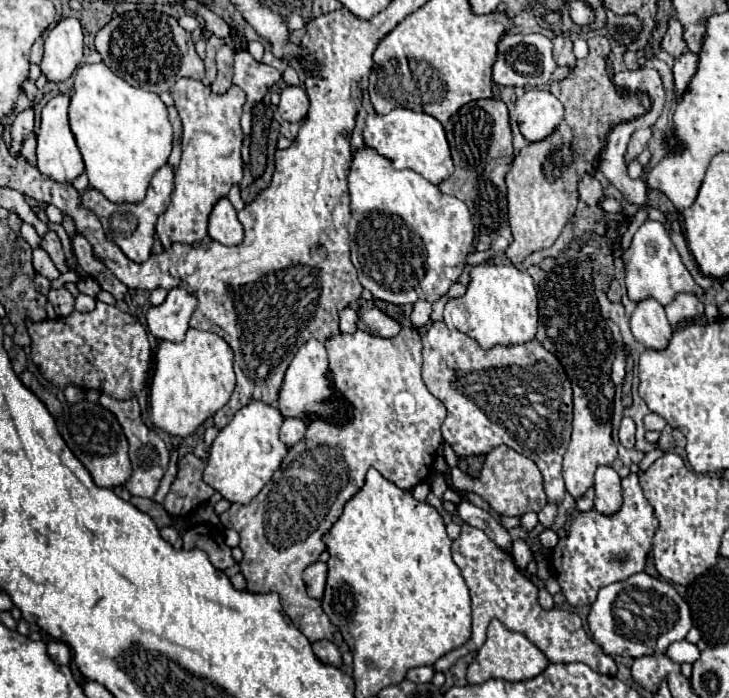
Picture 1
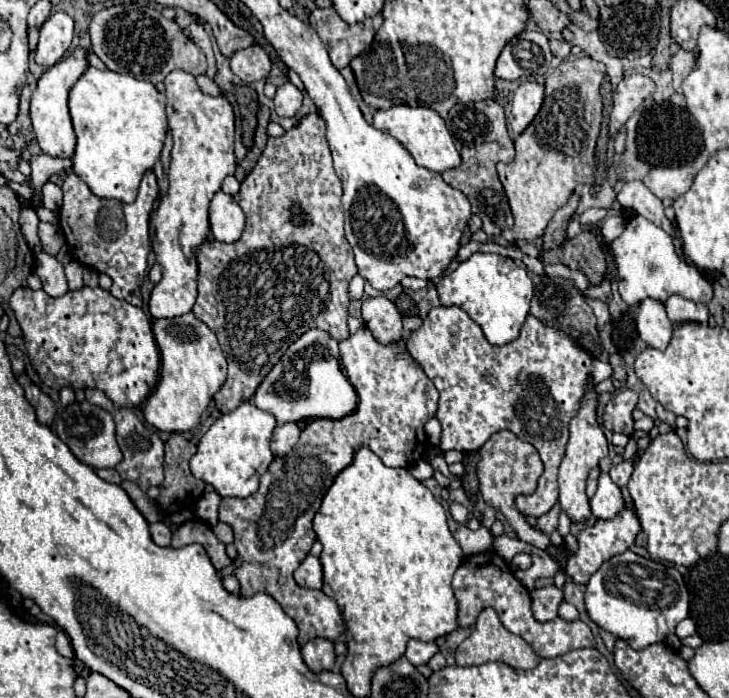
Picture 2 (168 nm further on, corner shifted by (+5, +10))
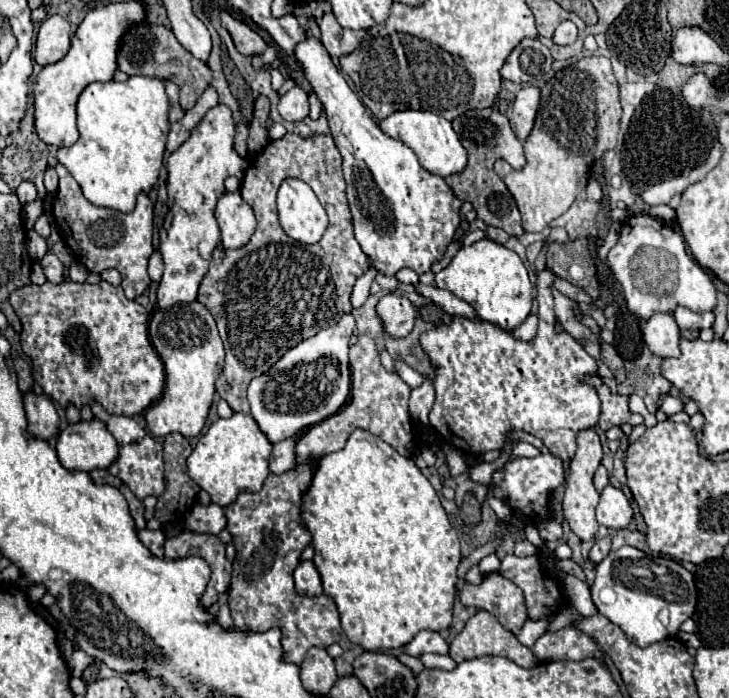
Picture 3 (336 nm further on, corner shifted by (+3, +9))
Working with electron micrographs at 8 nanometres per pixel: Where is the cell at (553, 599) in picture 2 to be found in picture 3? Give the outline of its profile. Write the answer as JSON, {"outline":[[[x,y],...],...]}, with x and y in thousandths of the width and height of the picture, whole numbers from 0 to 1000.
{"outline":[[[722,888],[719,897],[716,897],[716,903],[713,903],[713,908],[711,908],[711,917],[713,917],[719,926],[730,928],[733,920],[735,920],[746,905],[749,905],[749,894],[746,894],[746,891]]]}

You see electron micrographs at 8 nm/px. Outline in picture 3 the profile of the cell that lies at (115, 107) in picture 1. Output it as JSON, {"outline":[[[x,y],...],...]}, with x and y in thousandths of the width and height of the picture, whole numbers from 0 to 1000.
{"outline":[[[178,109],[173,117],[129,117],[115,126],[107,143],[107,183],[110,198],[93,212],[80,212],[77,226],[110,264],[112,278],[132,295],[181,304],[187,281],[206,275],[217,261],[217,246],[225,229],[225,209],[233,189],[233,143],[228,138],[225,115],[206,109]]]}

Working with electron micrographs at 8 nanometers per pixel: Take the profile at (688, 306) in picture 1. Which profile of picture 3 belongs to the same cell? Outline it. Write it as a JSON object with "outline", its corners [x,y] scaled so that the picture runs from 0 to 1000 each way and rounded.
{"outline":[[[936,438],[927,441],[925,456],[936,473],[960,473],[963,470],[963,453],[944,441],[936,441]]]}

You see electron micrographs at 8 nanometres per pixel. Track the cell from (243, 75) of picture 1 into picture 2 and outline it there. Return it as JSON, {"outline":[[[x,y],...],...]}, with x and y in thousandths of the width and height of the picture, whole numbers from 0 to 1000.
{"outline":[[[346,64],[340,70],[324,73],[316,82],[316,99],[335,119],[346,119],[346,116],[365,113],[370,107],[370,85],[359,67]]]}

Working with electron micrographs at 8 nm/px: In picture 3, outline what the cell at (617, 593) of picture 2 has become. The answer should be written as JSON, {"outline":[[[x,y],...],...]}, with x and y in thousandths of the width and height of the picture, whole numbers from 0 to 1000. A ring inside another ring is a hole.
{"outline":[[[870,782],[840,788],[818,811],[818,831],[809,845],[820,877],[850,897],[859,914],[881,928],[927,908],[933,894],[944,888],[955,871],[952,825],[936,808],[914,797],[886,794]],[[911,871],[919,877],[916,897],[903,888],[903,880]]]}

